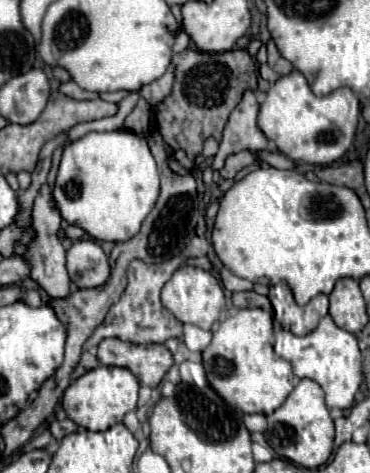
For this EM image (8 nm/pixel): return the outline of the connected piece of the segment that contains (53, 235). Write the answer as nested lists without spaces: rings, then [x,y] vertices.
[[[43,185],[39,189],[39,195],[35,197],[35,205],[33,205],[33,229],[35,229],[35,239],[29,243],[27,251],[23,253],[29,261],[31,261],[31,279],[35,279],[39,283],[41,289],[45,289],[45,293],[51,299],[65,299],[65,295],[69,295],[69,275],[65,269],[65,249],[59,243],[59,227],[61,227],[61,215],[55,207],[53,195],[49,191],[47,185]]]

